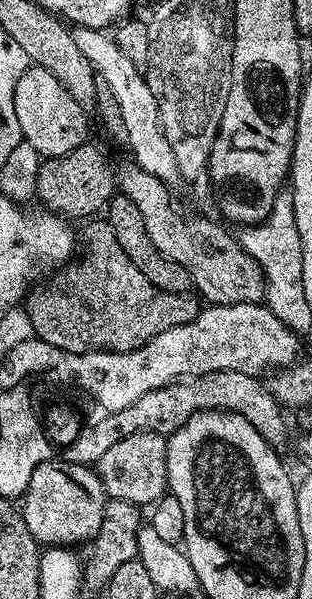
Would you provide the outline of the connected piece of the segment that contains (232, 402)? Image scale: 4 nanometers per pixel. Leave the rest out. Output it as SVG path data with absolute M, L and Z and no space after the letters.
M214 371L204 377L181 379L138 399L138 403L132 405L132 413L124 413L124 417L132 417L132 425L128 425L128 421L120 421L120 429L133 429L136 433L151 430L171 435L179 425L189 421L193 413L206 408L223 409L250 419L250 423L254 423L256 430L272 444L273 449L283 450L284 436L288 433L288 427L290 429L289 422L284 422L285 410L274 399L271 388L260 381L263 380L259 376L251 377L242 371Z

